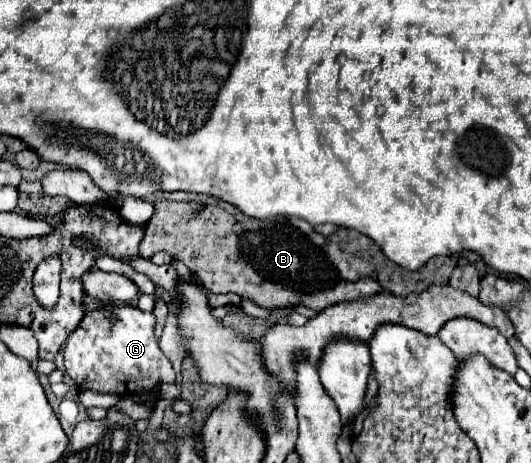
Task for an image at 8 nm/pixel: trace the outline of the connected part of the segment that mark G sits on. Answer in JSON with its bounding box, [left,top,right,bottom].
[63,304,175,396]

